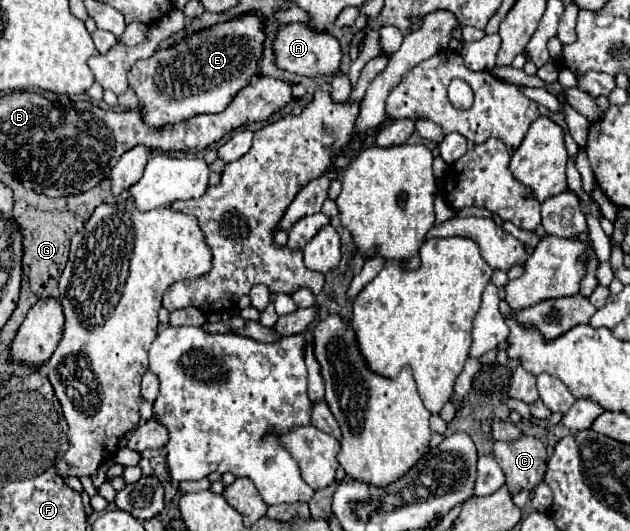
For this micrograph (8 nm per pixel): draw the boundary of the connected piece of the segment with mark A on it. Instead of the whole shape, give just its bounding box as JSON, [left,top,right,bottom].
[273,23,341,77]

